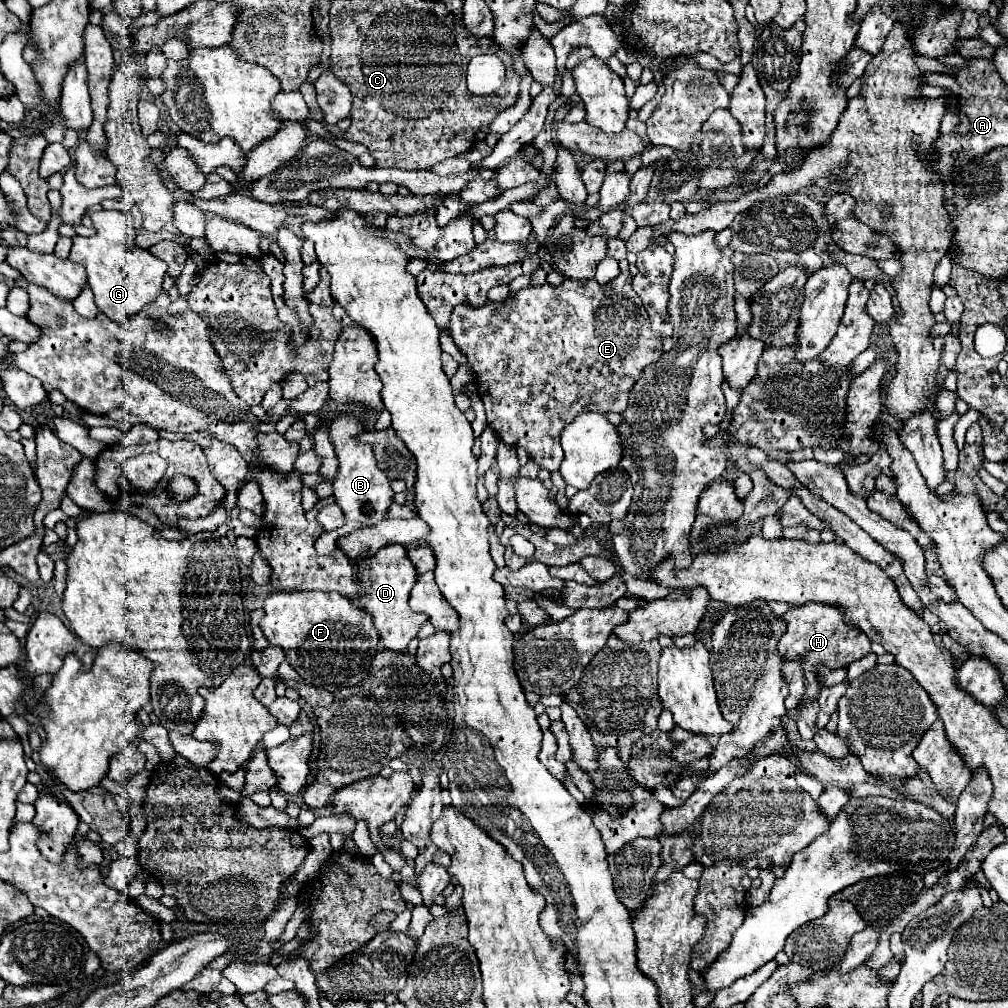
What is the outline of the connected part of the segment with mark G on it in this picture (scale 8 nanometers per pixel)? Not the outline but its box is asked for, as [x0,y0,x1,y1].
[69,209,167,323]

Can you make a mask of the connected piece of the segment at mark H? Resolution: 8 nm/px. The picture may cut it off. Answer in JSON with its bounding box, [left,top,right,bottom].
[779,603,871,739]

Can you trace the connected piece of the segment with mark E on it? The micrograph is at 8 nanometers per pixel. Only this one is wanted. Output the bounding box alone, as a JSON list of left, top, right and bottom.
[449,271,663,473]

